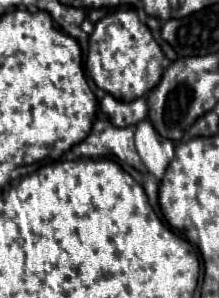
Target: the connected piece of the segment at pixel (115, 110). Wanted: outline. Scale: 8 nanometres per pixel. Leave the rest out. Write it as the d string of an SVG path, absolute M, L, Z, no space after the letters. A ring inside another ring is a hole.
M106 94L100 102L100 108L108 114L114 126L134 126L148 116L144 98L138 98L134 102L118 102L112 94Z

